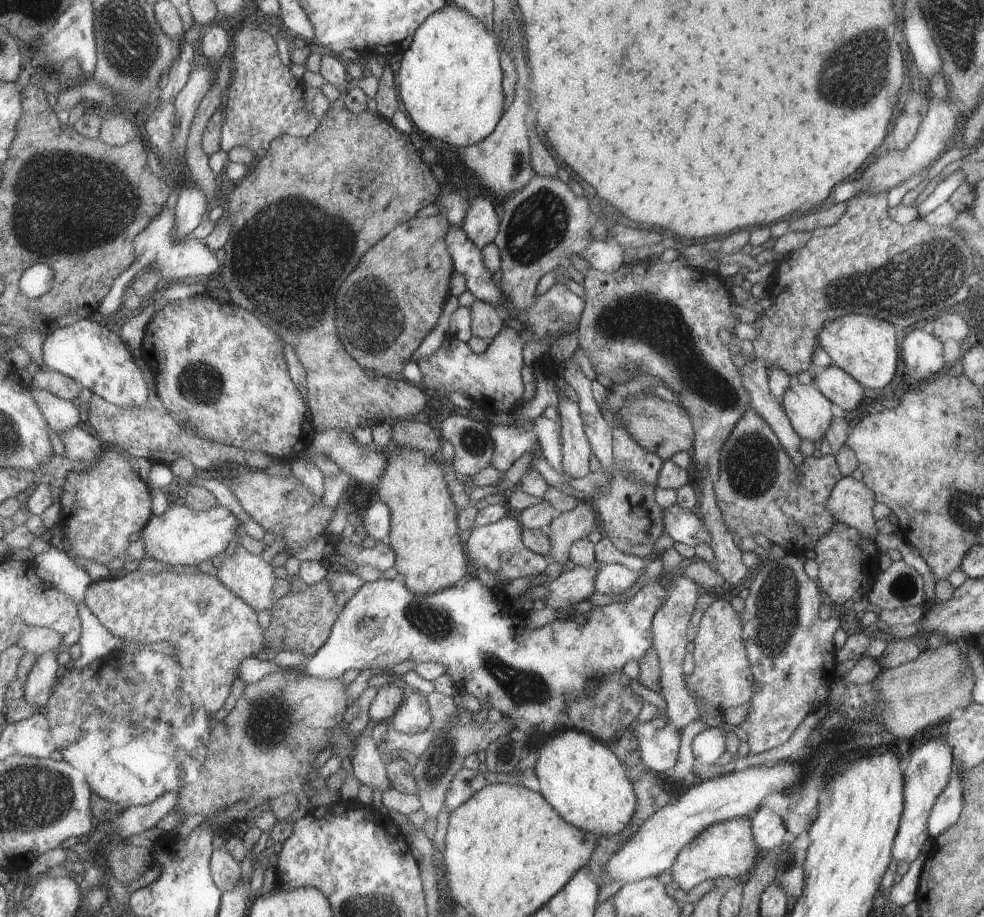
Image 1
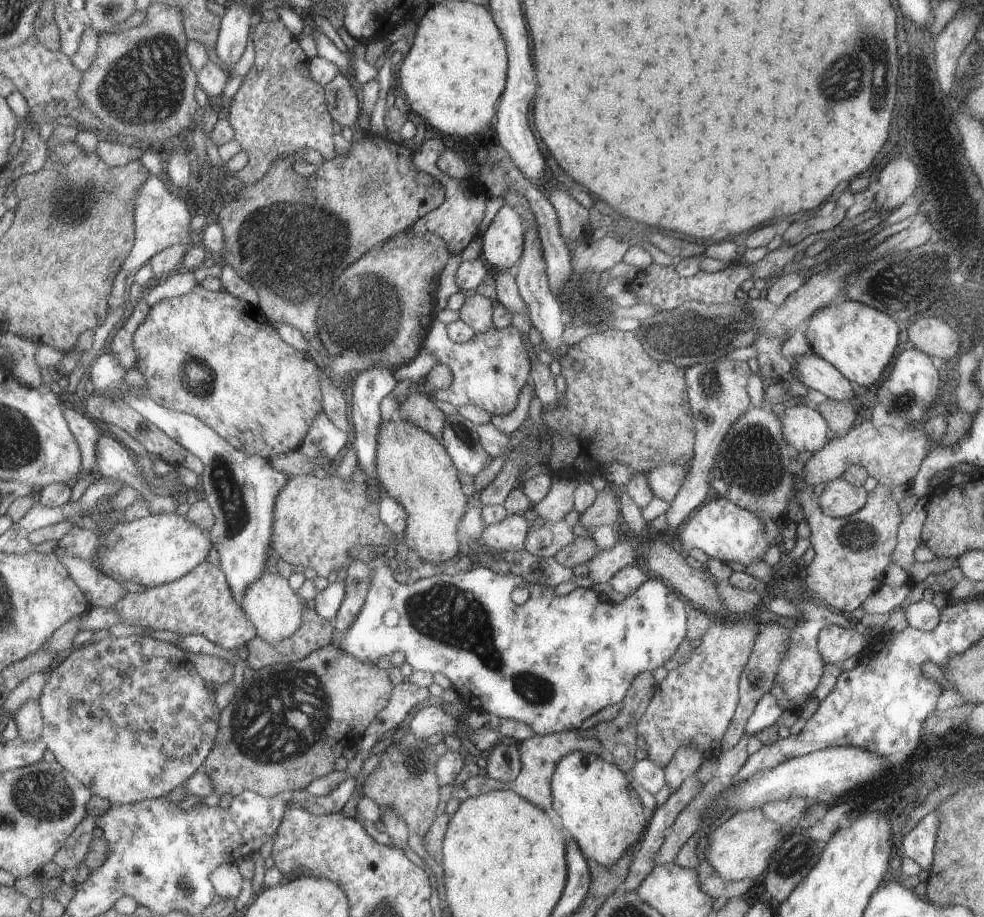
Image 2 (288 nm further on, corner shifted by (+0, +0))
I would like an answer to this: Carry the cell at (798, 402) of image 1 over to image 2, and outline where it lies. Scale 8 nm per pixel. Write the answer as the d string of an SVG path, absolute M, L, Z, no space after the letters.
M793 402L785 406L785 418L781 422L783 426L783 438L793 450L797 452L819 452L827 446L827 428L825 418L819 410L803 406L803 402Z

